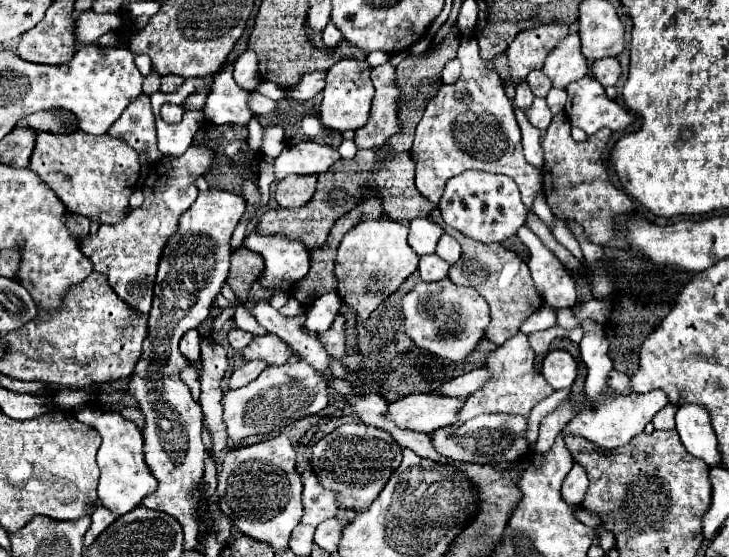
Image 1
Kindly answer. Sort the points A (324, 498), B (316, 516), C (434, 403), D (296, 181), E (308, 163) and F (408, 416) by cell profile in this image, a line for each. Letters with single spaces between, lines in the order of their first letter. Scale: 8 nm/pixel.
A B
C F
D
E

